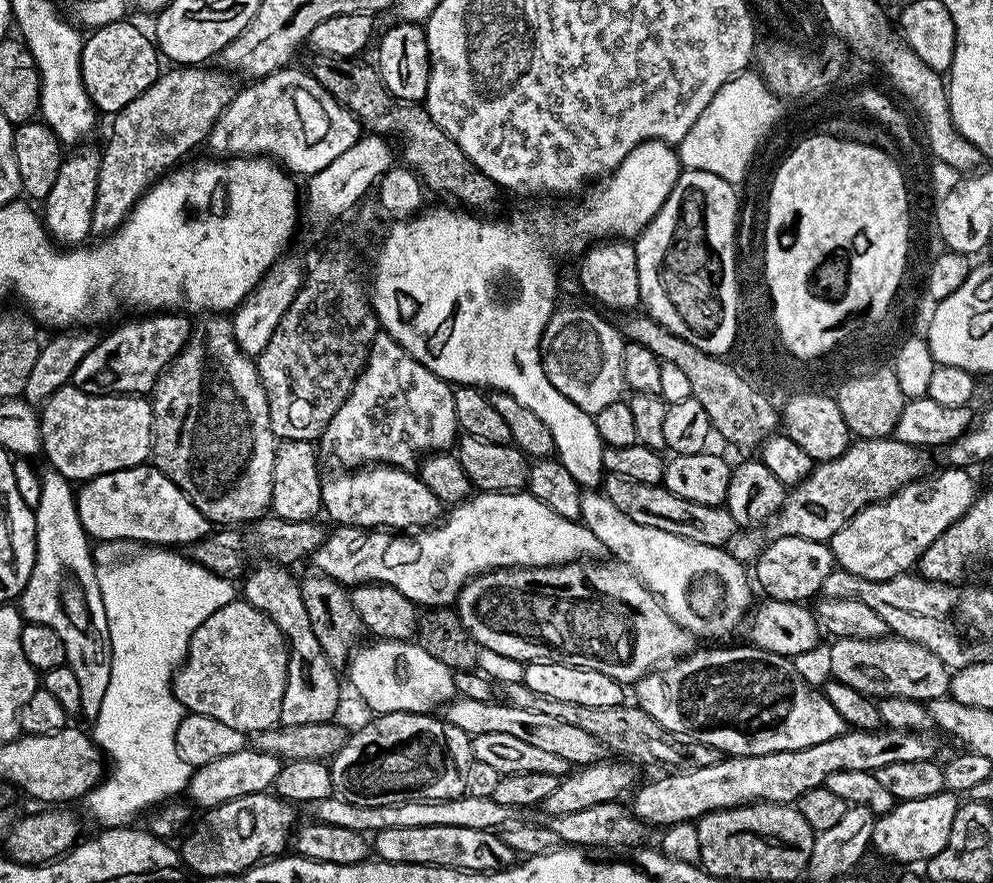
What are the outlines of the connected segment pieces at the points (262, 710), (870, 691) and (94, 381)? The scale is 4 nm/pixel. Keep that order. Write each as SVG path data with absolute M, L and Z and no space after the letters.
M235 598L194 630L187 657L173 675L170 692L188 712L218 718L234 730L251 734L280 724L287 673L288 643L282 630L262 610Z
M895 634L879 636L877 640L866 638L836 638L830 644L830 670L831 679L846 682L846 686L854 686L864 696L873 698L890 697L912 699L921 702L930 700L943 700L949 695L948 682L950 669L926 646L913 640L904 640Z
M176 310L141 316L144 316L141 320L118 325L109 336L101 335L90 354L78 362L78 370L74 370L70 383L95 396L147 397L160 381L161 374L172 365L172 359L186 346L194 324L191 319L187 320L187 315Z

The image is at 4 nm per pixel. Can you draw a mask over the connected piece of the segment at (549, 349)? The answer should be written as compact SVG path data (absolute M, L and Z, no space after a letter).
M564 308L553 312L540 339L540 361L554 390L566 394L574 406L594 414L625 395L622 354L626 343L621 329L588 308Z

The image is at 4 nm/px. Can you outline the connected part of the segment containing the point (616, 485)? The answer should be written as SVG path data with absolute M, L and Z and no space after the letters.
M608 474L602 481L602 491L631 521L666 530L667 533L689 539L690 542L724 548L731 545L733 538L738 535L738 525L727 506L719 504L706 506L702 502L690 502L686 498L678 498L678 494L670 494L670 490L666 490L663 483L643 484L630 478Z

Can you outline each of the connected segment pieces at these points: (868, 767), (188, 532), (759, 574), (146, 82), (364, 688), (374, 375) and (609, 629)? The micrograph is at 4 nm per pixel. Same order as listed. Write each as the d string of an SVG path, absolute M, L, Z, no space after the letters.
M881 726L874 732L845 730L838 734L838 738L830 738L830 742L818 742L793 752L761 756L725 755L712 766L676 770L668 774L672 776L660 776L649 784L641 783L635 789L636 797L630 803L630 811L645 825L669 826L682 821L695 822L711 812L723 808L743 808L745 804L792 804L806 794L806 790L821 787L830 774L838 771L876 773L880 767L896 762L931 760L936 756L936 744L931 738L931 735L923 732Z
M148 462L83 481L76 492L76 509L93 541L141 540L144 546L187 546L210 531L202 510L162 470Z
M776 536L769 544L767 541L761 547L760 554L754 561L754 567L756 567L755 583L758 588L760 583L765 597L773 600L808 602L820 592L822 582L826 582L826 574L830 574L832 569L837 567L837 562L831 547L823 540Z
M122 19L102 26L84 41L80 59L82 82L89 98L101 113L115 114L123 110L134 98L146 91L162 72L162 60L149 33L147 36L142 29L128 23L127 19Z
M376 640L353 651L347 665L352 688L364 699L373 713L422 712L431 713L448 704L457 695L453 671L419 642L407 640Z
M381 330L376 333L370 346L366 366L356 379L352 392L338 406L338 414L330 418L326 430L320 435L318 452L325 461L337 460L344 470L380 465L412 470L419 465L425 454L443 452L457 443L460 423L454 410L454 388L447 380L438 378L422 362L418 362L394 338Z
M573 562L549 568L496 568L468 581L456 596L455 609L462 626L481 648L506 654L521 662L549 660L610 674L619 684L635 685L649 672L675 662L697 647L697 637L678 624L664 609L659 596L636 576L629 564Z

